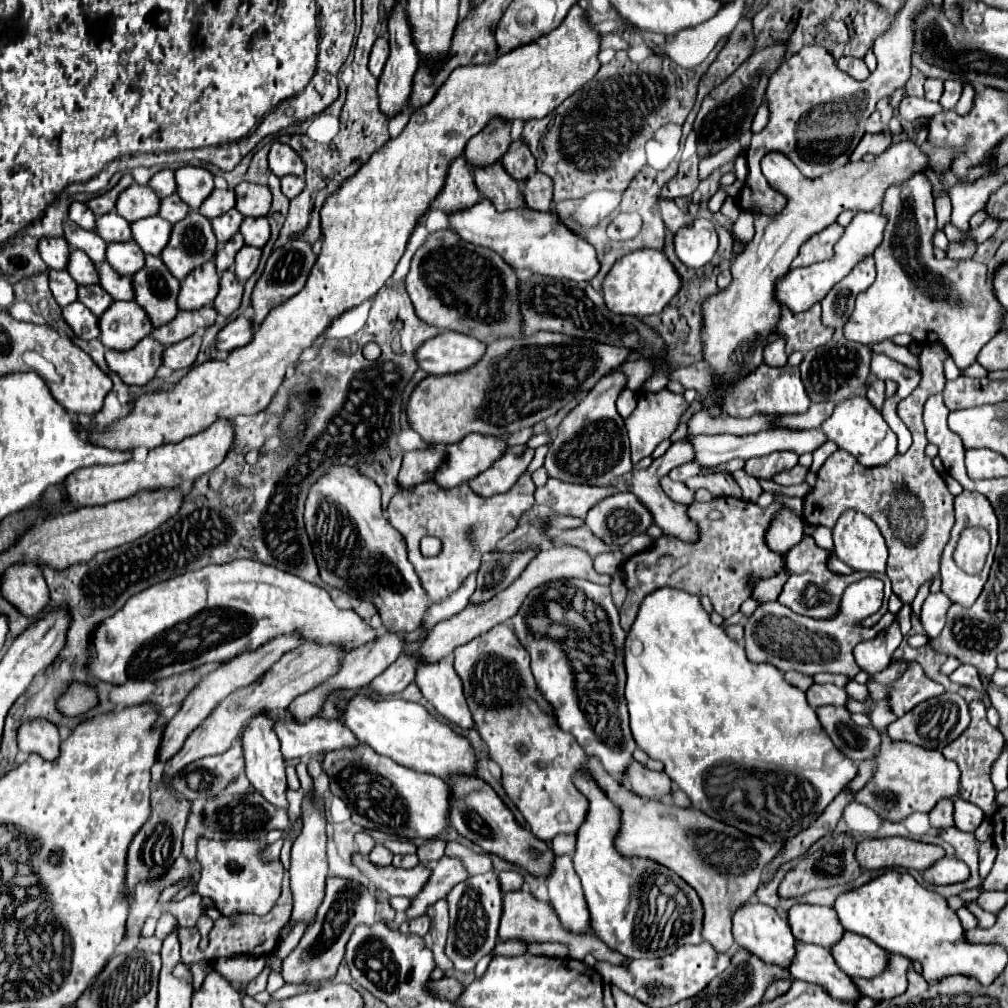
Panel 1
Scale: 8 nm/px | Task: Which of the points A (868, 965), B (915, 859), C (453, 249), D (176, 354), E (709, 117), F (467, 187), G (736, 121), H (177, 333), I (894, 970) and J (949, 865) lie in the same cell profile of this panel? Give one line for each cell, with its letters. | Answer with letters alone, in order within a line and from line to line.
A
B
C
D
E G
F
H
I
J

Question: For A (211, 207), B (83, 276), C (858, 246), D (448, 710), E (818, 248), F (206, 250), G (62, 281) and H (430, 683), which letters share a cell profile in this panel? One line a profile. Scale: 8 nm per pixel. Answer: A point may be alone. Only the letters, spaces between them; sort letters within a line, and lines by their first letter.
A
B
C
D H
E
F
G

